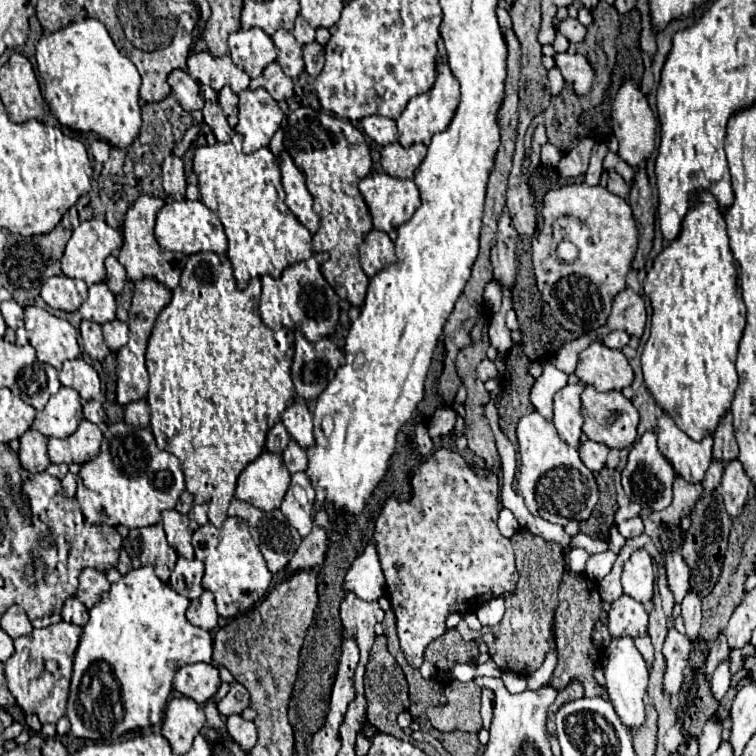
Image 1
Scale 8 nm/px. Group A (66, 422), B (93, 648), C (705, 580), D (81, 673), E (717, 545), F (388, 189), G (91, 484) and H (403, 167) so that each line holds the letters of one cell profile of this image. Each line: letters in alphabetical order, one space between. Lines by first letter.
A
B D
C E
F
G
H

